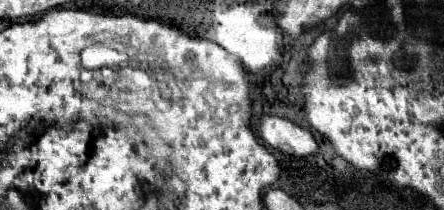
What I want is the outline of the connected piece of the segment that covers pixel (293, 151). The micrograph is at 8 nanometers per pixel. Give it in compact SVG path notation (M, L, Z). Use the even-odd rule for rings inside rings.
M266 116L258 124L258 132L266 144L270 144L272 148L284 154L298 158L308 158L318 154L318 144L310 134L310 130L304 130L290 120Z

